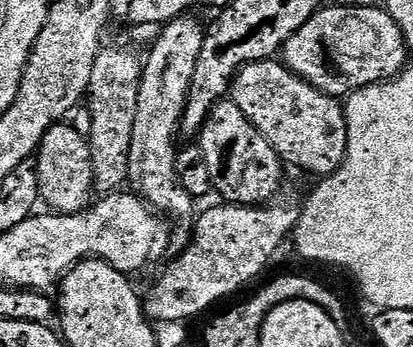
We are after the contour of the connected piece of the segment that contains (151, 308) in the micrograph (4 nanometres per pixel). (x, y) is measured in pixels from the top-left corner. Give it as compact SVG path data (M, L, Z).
M269 202L261 206L236 206L230 203L220 207L208 207L195 220L196 231L191 236L188 248L161 273L156 284L148 291L148 299L143 300L144 310L149 320L161 323L162 321L192 321L195 315L203 313L207 307L215 305L219 299L235 293L239 287L247 285L251 279L256 279L268 267L268 262L276 255L276 250L284 243L284 238L291 236L300 220L301 204Z

